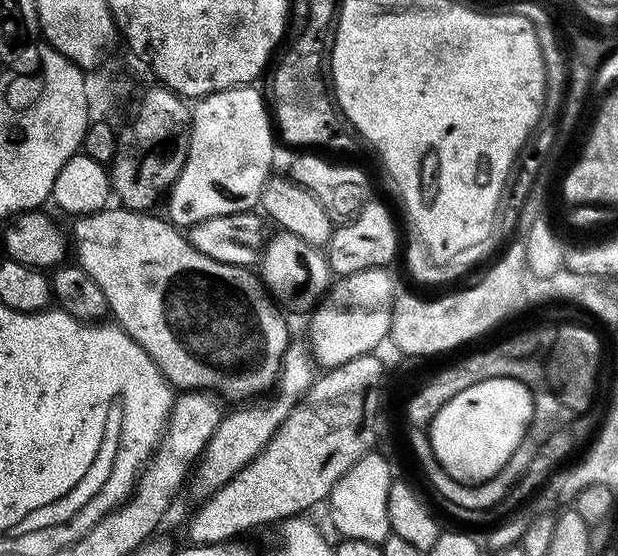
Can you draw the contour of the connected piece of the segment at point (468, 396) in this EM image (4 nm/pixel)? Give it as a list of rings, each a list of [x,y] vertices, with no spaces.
[[[485,376],[475,384],[471,384],[471,388],[463,388],[458,394],[451,396],[447,404],[439,407],[437,415],[427,426],[429,443],[441,467],[455,480],[466,484],[476,484],[494,479],[496,474],[512,460],[535,418],[533,394],[525,386],[528,385],[520,378]]]

